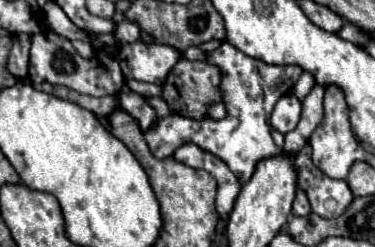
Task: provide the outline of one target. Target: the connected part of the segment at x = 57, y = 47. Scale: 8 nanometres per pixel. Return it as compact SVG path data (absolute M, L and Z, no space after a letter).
M50 30L34 34L34 46L30 50L30 74L28 76L34 84L40 84L46 80L50 84L60 84L60 86L72 88L72 90L76 90L80 94L88 94L88 96L116 94L116 92L120 92L120 88L124 84L124 76L122 76L122 70L120 70L116 58L112 58L106 52L98 52L98 58L84 60L74 50L70 40L58 36Z

